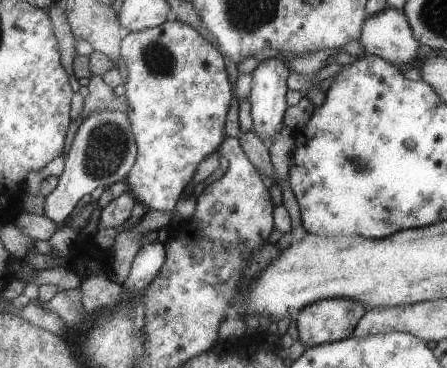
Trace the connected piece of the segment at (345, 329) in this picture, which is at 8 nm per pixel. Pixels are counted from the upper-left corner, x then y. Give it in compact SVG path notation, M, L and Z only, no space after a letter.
M325 298L313 302L294 315L299 330L298 340L305 347L345 340L353 335L365 312L367 308L361 302L347 298Z

